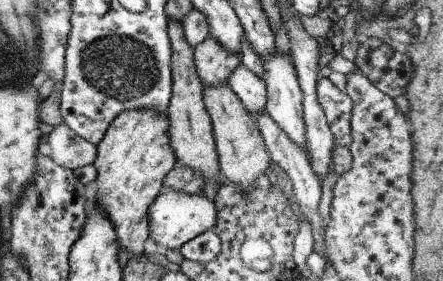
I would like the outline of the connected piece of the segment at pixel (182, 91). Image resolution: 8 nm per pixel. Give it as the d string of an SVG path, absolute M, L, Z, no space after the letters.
M169 20L167 27L172 47L173 89L167 112L171 147L177 156L178 164L188 165L203 174L205 186L200 191L200 194L206 195L210 200L214 201L214 194L224 181L224 178L219 168L219 156L215 147L211 120L203 101L203 84L193 59L194 50L184 36L183 24L180 21Z

